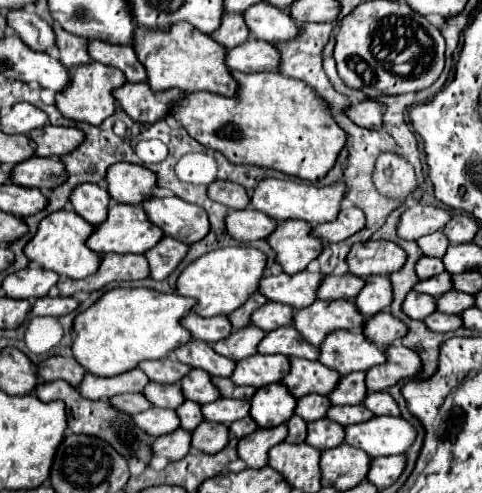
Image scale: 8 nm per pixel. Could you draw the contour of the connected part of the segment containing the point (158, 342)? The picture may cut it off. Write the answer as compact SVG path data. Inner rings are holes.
M112 288L74 318L72 354L86 372L96 376L118 376L136 368L142 360L160 360L190 340L190 332L180 326L180 318L192 304L196 304L192 298L180 294L162 294L148 288Z

